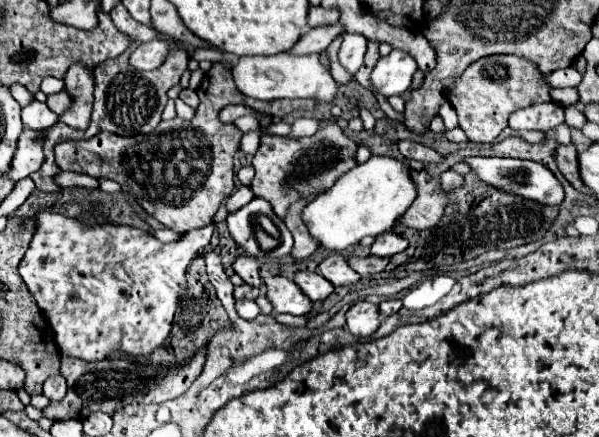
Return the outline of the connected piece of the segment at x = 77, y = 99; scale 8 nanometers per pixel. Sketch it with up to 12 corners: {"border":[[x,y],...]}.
{"border":[[74,64],[64,76],[72,104],[58,120],[86,130],[92,114],[92,74]]}

